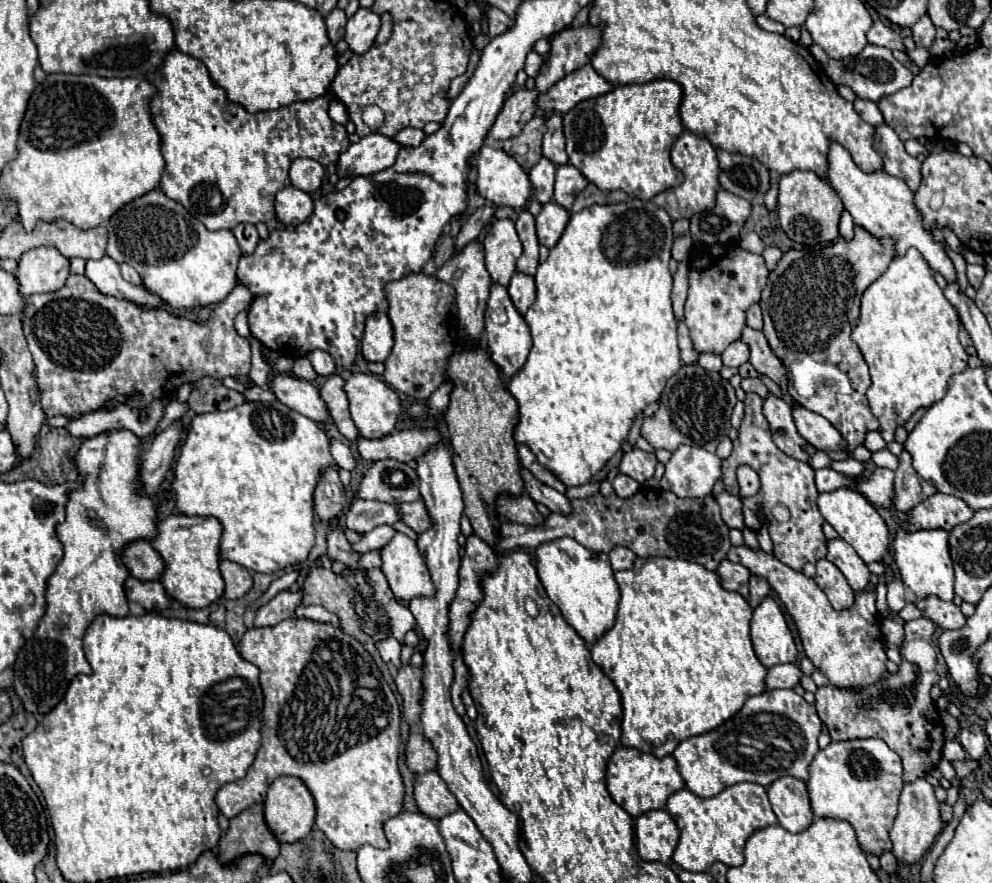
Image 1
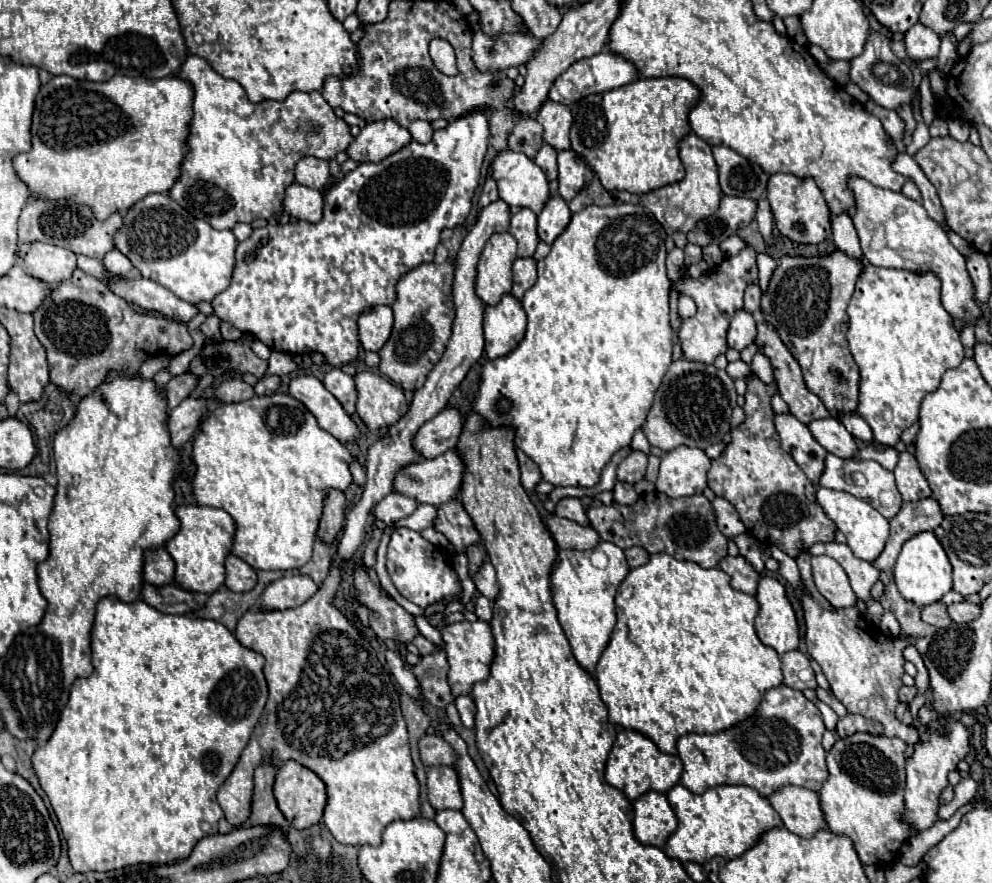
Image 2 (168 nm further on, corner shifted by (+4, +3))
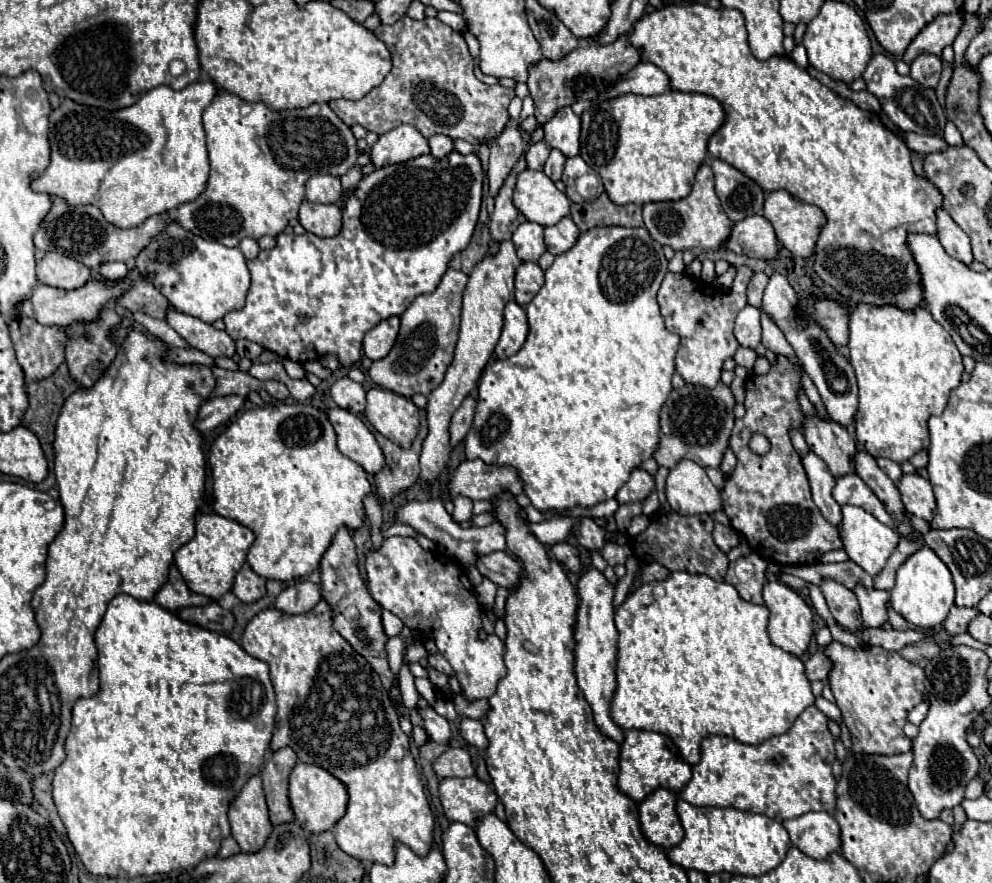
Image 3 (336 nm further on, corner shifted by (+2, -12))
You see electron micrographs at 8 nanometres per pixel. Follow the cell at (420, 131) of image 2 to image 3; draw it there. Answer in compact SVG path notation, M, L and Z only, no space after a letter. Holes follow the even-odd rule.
M432 135L432 137L428 137L428 145L430 145L430 153L436 159L442 159L446 153L450 153L454 149L452 147L452 139L446 137L446 135Z

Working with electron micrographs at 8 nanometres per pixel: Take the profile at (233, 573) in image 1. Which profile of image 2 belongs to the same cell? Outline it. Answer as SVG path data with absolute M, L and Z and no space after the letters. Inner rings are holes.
M230 554L226 558L226 586L232 592L248 592L256 586L256 570L242 558Z

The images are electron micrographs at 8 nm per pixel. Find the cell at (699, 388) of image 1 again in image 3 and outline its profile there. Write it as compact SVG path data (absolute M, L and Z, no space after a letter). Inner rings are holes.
M722 381L714 389L696 385L672 389L660 411L660 443L654 451L658 465L672 469L680 459L692 459L700 467L718 467L732 435L734 405L734 393Z

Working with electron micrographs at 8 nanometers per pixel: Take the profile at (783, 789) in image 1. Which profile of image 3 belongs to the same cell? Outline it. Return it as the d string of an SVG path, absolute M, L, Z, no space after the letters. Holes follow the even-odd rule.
M810 811L782 821L794 847L812 859L826 859L840 847L840 827L826 811Z

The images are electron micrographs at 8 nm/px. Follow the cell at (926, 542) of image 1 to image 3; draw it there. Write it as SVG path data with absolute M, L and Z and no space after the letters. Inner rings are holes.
M922 547L900 565L896 573L896 585L890 591L890 601L892 607L914 627L940 627L954 605L952 575L930 547Z

